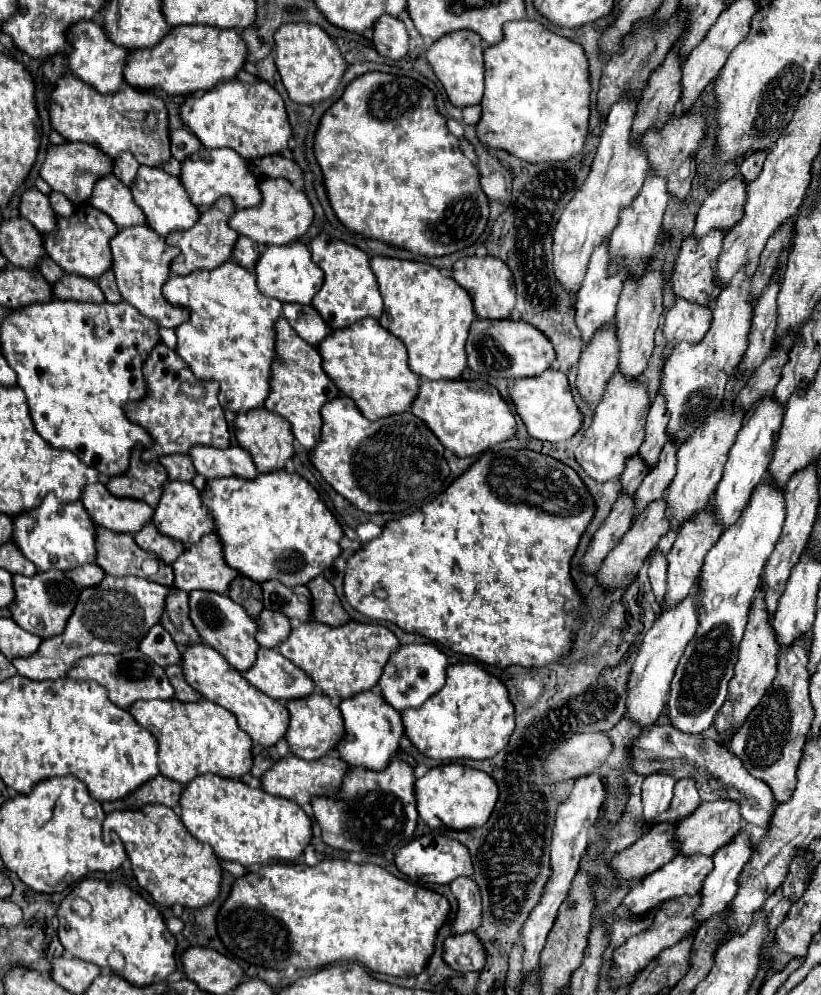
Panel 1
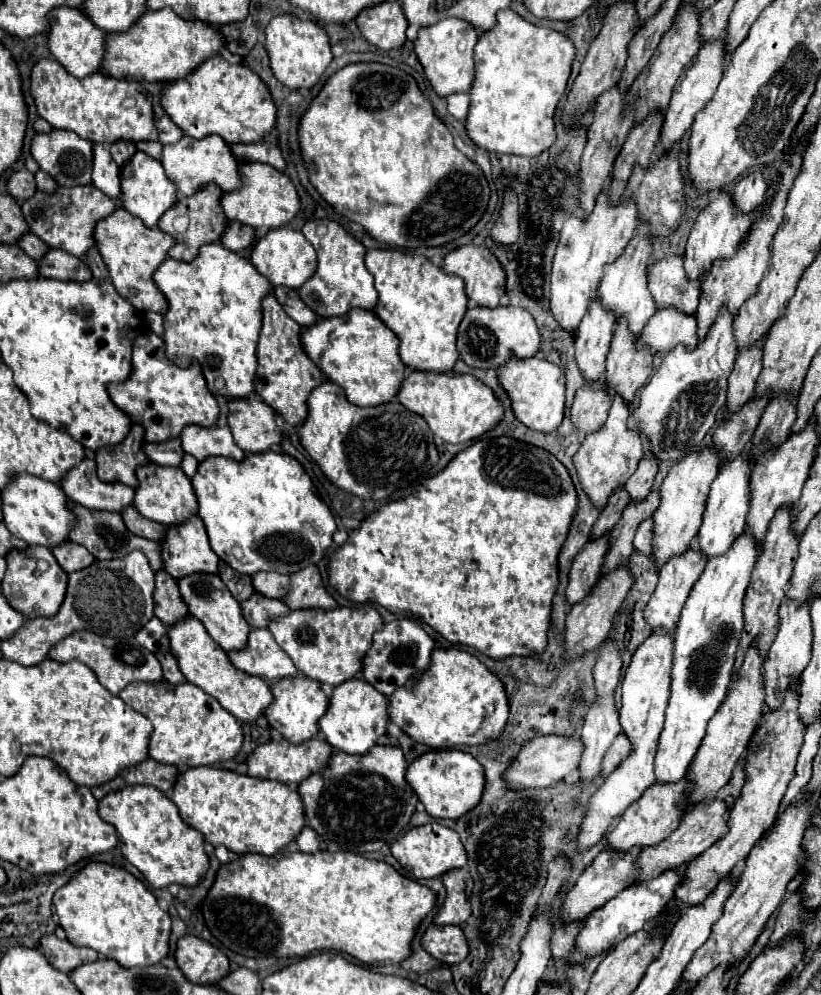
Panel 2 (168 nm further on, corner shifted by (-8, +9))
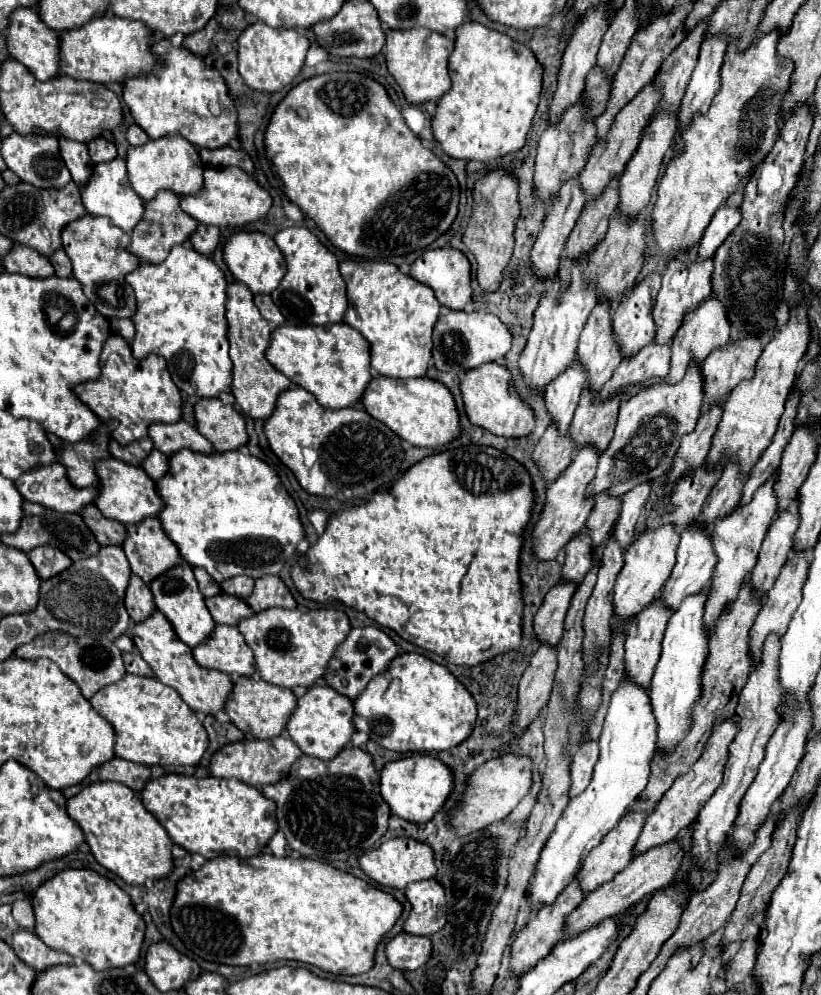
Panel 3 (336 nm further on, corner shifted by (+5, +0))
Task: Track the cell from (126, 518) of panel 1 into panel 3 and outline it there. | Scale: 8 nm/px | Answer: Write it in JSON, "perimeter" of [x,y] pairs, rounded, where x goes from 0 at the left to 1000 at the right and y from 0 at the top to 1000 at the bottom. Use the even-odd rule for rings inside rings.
{"perimeter":[[[66,464],[63,468],[49,468],[49,472],[29,476],[19,488],[24,488],[24,494],[34,505],[51,507],[68,515],[97,515],[119,501],[117,490],[88,488],[80,478],[80,470],[73,464]]]}

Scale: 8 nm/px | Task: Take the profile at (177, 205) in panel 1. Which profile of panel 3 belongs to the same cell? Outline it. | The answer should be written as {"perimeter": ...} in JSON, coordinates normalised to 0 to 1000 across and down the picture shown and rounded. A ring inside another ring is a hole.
{"perimeter":[[[139,159],[132,165],[129,163],[127,165],[117,165],[112,181],[107,183],[107,187],[100,189],[100,205],[107,211],[107,215],[129,217],[144,229],[149,229],[151,233],[161,233],[163,227],[175,217],[175,201],[161,191],[161,187],[151,185],[153,179],[156,179],[156,173],[153,173],[153,161],[151,159]]]}

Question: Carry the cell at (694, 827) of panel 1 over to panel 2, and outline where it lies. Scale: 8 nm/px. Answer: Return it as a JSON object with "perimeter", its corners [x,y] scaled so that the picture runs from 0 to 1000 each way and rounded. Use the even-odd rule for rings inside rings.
{"perimeter":[[[868,803],[864,807],[844,811],[844,815],[834,817],[829,829],[812,843],[808,843],[803,849],[781,855],[781,861],[776,861],[776,869],[781,869],[781,885],[793,885],[795,881],[803,881],[810,873],[827,873],[829,869],[851,861],[873,845],[873,841],[878,841],[886,835],[886,821],[888,815],[878,803]]]}

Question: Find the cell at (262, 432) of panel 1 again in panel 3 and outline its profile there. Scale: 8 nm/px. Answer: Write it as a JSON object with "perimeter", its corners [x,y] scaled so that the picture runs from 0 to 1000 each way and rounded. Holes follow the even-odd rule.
{"perimeter":[[[251,400],[236,408],[236,416],[241,424],[239,430],[258,444],[263,454],[283,454],[302,446],[300,422],[283,406]]]}

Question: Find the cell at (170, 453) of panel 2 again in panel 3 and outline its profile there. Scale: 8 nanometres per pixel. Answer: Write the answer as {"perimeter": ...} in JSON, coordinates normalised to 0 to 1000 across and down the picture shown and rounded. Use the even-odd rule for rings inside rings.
{"perimeter":[[[173,440],[171,444],[156,446],[156,448],[146,448],[141,442],[134,444],[134,456],[153,466],[161,468],[173,468],[173,464],[178,462],[178,458],[188,452],[188,446],[183,440]]]}

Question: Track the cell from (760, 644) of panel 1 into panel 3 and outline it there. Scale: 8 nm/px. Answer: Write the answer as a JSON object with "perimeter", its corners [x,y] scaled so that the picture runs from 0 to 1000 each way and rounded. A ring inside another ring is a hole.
{"perimeter":[[[884,722],[884,724],[870,728],[867,740],[862,742],[862,746],[857,750],[857,756],[855,756],[853,764],[836,778],[826,780],[821,784],[821,788],[811,794],[811,798],[797,810],[797,816],[789,820],[789,826],[784,828],[784,834],[782,834],[782,838],[775,846],[775,858],[787,856],[794,850],[804,850],[804,848],[811,848],[811,846],[821,844],[831,832],[836,832],[843,824],[848,824],[855,810],[865,804],[865,800],[870,798],[870,794],[879,786],[882,770],[887,766],[887,752],[892,748],[892,744],[896,742],[899,734],[901,732],[899,732],[899,726],[894,722]]]}

